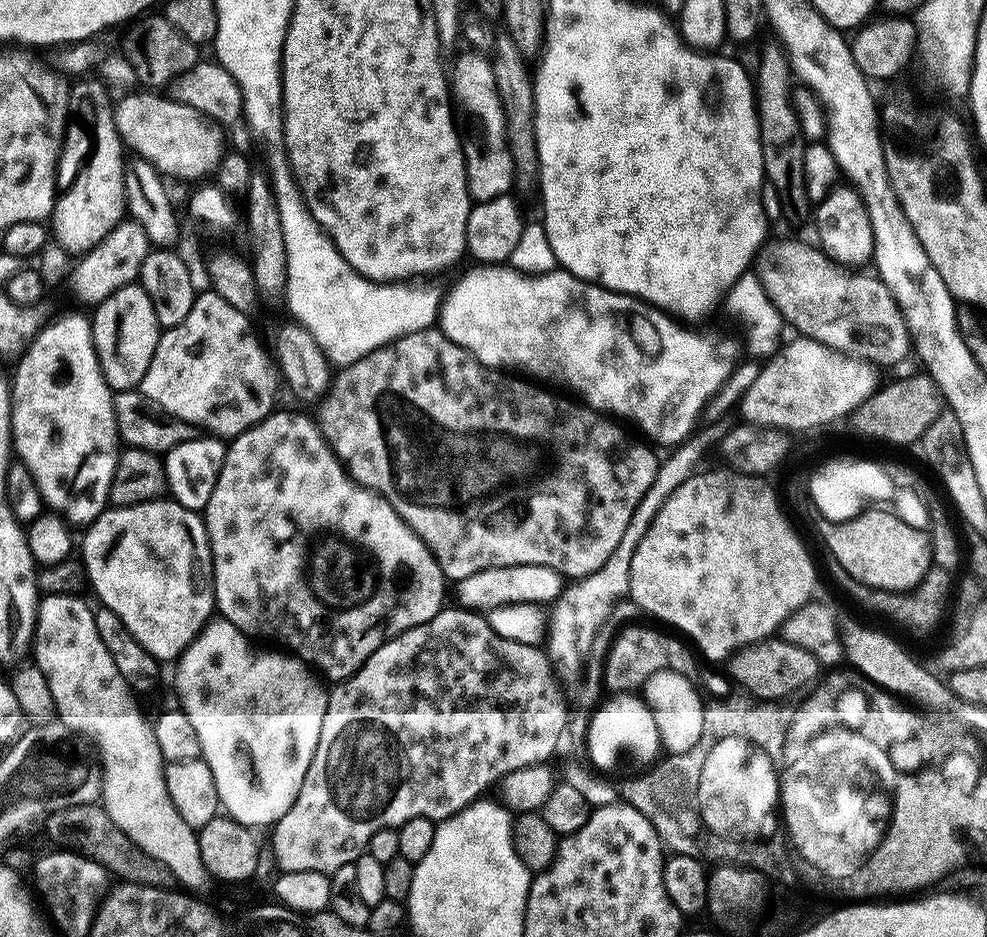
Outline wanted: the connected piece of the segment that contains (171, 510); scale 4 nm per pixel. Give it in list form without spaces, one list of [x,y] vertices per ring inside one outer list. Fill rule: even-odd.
[[[161,498],[159,500],[151,500],[145,504],[135,504],[134,506],[126,506],[125,508],[109,507],[101,512],[100,517],[90,525],[87,525],[84,536],[84,558],[82,557],[82,568],[86,573],[88,571],[88,580],[92,583],[92,588],[96,591],[96,596],[100,599],[99,603],[103,607],[109,608],[114,614],[118,614],[120,621],[126,626],[126,630],[130,630],[130,634],[142,646],[146,646],[146,650],[150,650],[150,654],[155,656],[161,662],[167,660],[175,661],[184,655],[185,649],[195,639],[197,633],[204,626],[206,619],[211,617],[214,612],[214,593],[212,590],[212,551],[210,550],[210,542],[208,541],[208,529],[204,526],[200,512],[192,512],[189,508],[184,508],[181,504],[177,504],[171,498]]]

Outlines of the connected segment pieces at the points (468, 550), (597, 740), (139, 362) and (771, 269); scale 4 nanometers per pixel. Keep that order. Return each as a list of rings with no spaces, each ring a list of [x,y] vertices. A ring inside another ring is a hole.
[[[439,327],[419,328],[417,332],[406,332],[403,336],[397,336],[391,343],[375,348],[352,364],[343,365],[331,377],[327,391],[315,405],[317,408],[314,423],[348,475],[361,488],[369,489],[384,498],[404,520],[404,525],[414,534],[418,534],[420,541],[430,549],[432,557],[449,581],[459,582],[462,578],[470,578],[470,574],[478,574],[487,568],[505,568],[519,564],[550,566],[565,578],[583,578],[597,572],[606,562],[606,558],[614,554],[614,546],[622,542],[622,530],[626,530],[630,514],[634,514],[634,506],[638,506],[642,494],[646,494],[646,490],[650,490],[650,482],[654,482],[658,456],[646,445],[631,440],[619,428],[621,425],[615,419],[575,399],[559,400],[554,393],[547,392],[552,391],[547,387],[527,382],[532,383],[527,379],[488,368],[475,360],[466,349],[458,346],[445,332],[441,332]]]
[[[619,693],[613,695],[606,704],[601,703],[591,715],[587,725],[586,749],[588,748],[592,759],[598,762],[612,760],[624,752],[628,752],[632,759],[642,766],[649,765],[657,759],[657,752],[661,751],[662,745],[652,709],[641,697],[631,693]]]
[[[133,282],[110,294],[101,304],[95,305],[91,313],[92,345],[100,363],[105,382],[113,393],[130,392],[139,389],[146,370],[150,370],[150,358],[160,341],[162,331],[150,298]]]
[[[771,240],[757,252],[754,271],[770,302],[774,302],[774,306],[787,323],[789,320],[800,331],[797,333],[801,337],[817,340],[818,343],[826,344],[839,352],[858,356],[877,365],[896,364],[910,352],[908,323],[904,321],[904,315],[901,314],[888,287],[875,275],[856,276],[860,274],[855,274],[832,261],[819,247],[811,248],[800,240]]]

